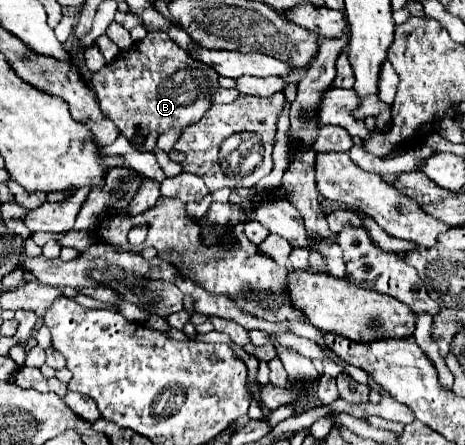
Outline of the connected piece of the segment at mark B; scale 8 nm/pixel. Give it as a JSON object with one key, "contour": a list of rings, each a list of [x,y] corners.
{"contour":[[[151,31],[143,41],[119,53],[113,63],[103,65],[103,69],[93,75],[91,85],[95,91],[97,83],[97,103],[103,115],[129,139],[137,129],[147,135],[151,131],[183,131],[197,123],[211,107],[211,97],[219,89],[217,79],[215,69],[193,61],[167,33]]]}

